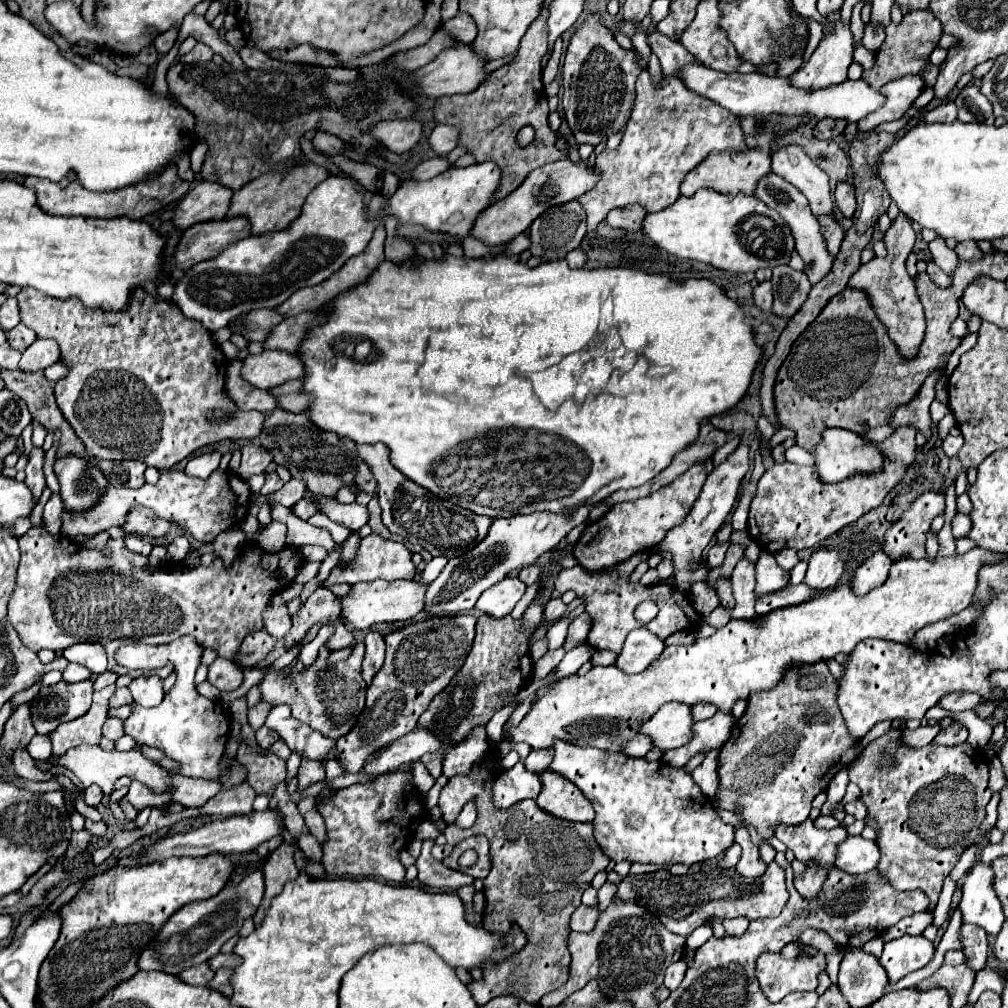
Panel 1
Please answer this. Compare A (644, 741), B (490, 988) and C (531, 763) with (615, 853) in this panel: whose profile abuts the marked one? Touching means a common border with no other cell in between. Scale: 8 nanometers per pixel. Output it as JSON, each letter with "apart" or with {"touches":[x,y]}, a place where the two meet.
{"A":{"touches":[631,755]},"B":{"touches":[598,843]},"C":{"touches":[551,757]}}

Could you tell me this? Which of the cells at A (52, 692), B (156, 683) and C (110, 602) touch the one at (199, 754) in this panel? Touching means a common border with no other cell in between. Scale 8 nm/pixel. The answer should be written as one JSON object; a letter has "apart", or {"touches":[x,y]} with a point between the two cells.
{"A":"apart","B":{"touches":[150,706]},"C":{"touches":[192,637]}}

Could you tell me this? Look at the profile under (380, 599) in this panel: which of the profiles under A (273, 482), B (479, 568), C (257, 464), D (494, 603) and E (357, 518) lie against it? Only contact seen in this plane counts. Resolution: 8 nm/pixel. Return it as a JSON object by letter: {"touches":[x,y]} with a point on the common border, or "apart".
{"A":"apart","B":{"touches":[425,596]},"C":"apart","D":"apart","E":"apart"}

